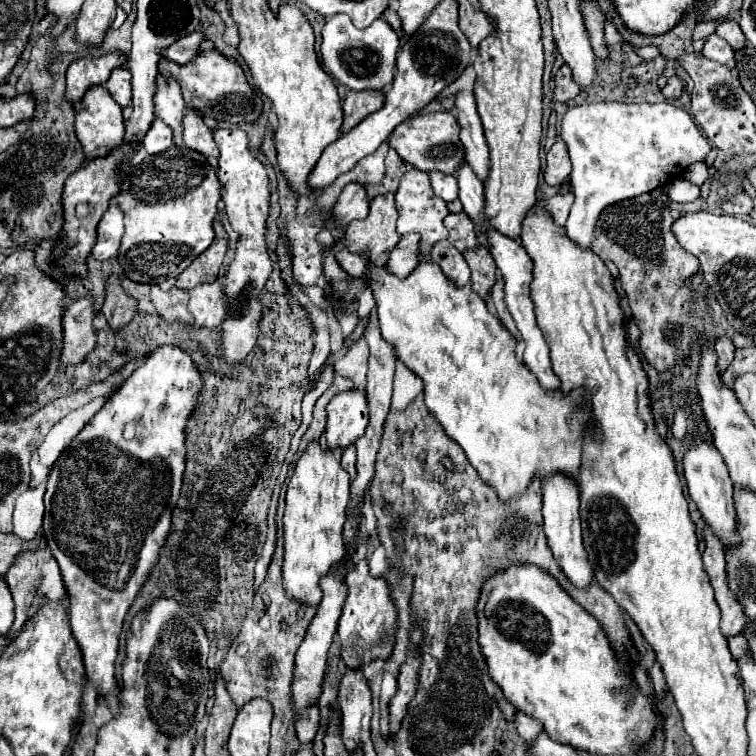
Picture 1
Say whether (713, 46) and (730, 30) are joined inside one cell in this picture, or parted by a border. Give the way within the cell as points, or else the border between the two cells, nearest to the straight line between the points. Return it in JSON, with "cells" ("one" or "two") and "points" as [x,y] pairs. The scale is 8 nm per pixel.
{"cells":"two","points":[[715,32],[720,37],[722,37],[722,39],[725,39],[735,50]]}

